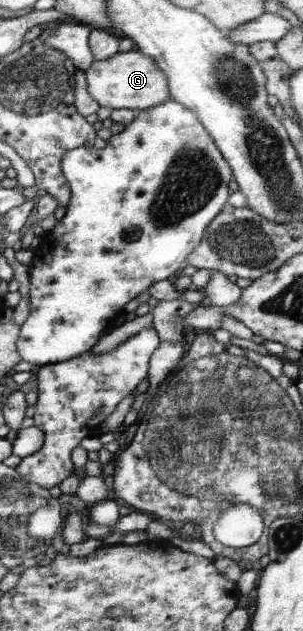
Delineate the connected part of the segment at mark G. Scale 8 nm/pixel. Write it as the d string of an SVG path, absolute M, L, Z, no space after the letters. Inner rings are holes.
M135 49L116 53L112 58L94 61L85 71L88 93L100 107L112 110L148 110L171 99L166 75L152 57Z

